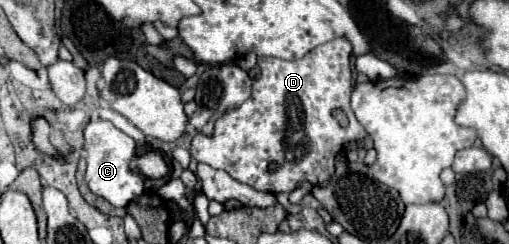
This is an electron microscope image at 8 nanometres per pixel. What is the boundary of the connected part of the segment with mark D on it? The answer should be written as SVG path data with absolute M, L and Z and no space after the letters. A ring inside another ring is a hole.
M334 38L292 62L258 58L260 78L254 80L252 96L216 120L212 138L194 136L190 148L192 158L228 172L234 180L260 192L292 192L302 182L326 186L334 174L336 156L344 146L366 138L366 130L350 110L350 94L354 90L350 56L350 42ZM336 108L348 116L346 128L340 128L332 116ZM270 162L280 164L274 174L268 172Z

